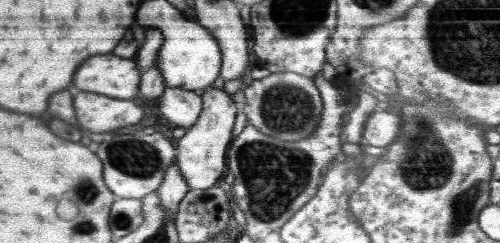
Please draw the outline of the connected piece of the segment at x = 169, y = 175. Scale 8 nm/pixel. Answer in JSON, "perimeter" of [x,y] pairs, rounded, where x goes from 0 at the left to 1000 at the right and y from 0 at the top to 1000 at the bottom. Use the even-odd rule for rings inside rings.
{"perimeter":[[[350,667],[342,691],[336,691],[324,757],[312,778],[320,848],[328,856],[332,889],[350,905],[356,872],[358,831],[372,807],[378,786],[376,757],[360,720]]]}

